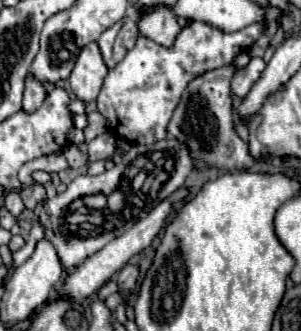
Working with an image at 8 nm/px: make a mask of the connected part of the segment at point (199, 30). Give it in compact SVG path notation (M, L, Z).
M190 22L178 34L174 48L164 48L140 34L136 46L124 56L124 60L108 70L100 96L96 98L98 110L108 120L108 132L130 144L154 144L164 140L166 124L186 84L194 76L230 64L236 54L246 52L246 48L260 38L260 26L262 24L252 24L244 30L224 34L208 24Z

